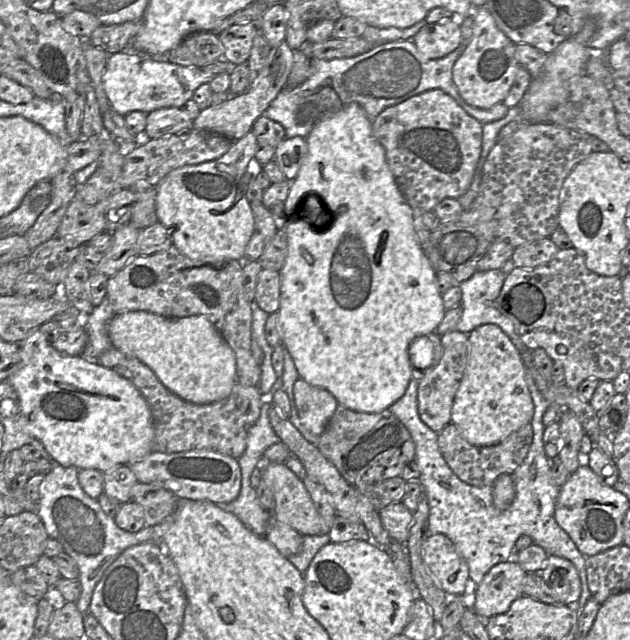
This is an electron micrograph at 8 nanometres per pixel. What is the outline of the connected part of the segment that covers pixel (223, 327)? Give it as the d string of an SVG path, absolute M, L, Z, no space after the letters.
M172 244L172 246L170 246L170 248L166 251L149 256L137 255L132 260L130 260L130 262L122 270L109 278L107 286L107 298L116 314L129 311L146 311L167 318L182 318L193 315L205 315L235 353L237 364L237 382L244 386L259 386L262 371L261 366L256 361L252 352L252 311L250 302L246 299L243 289L243 260L232 260L227 264L217 268L202 261L193 260L187 257L181 253L174 244Z

